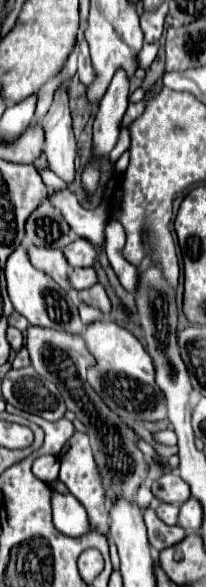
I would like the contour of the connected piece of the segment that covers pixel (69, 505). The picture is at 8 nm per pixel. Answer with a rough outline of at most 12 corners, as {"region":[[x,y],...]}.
{"region":[[51,491],[53,525],[71,537],[87,533],[87,513],[71,495]]}

